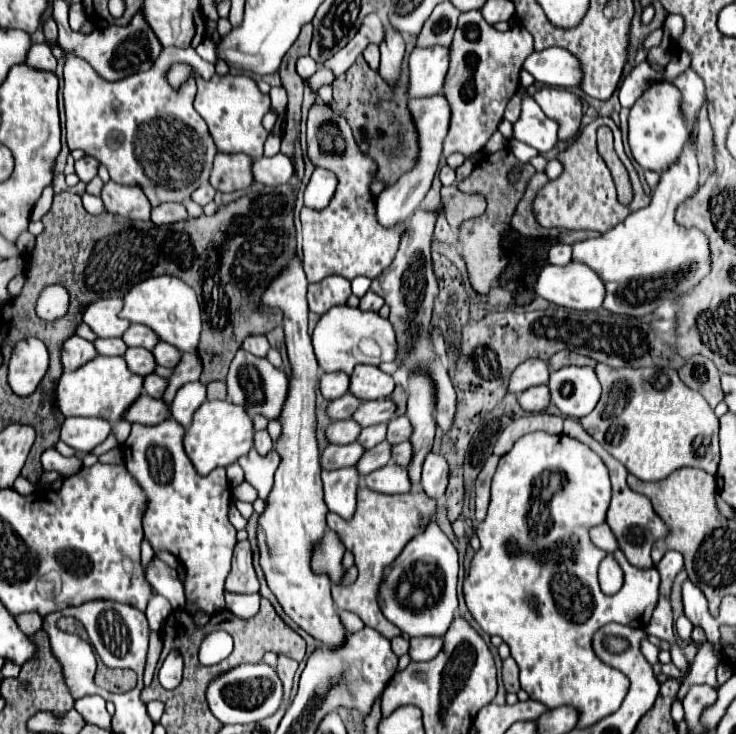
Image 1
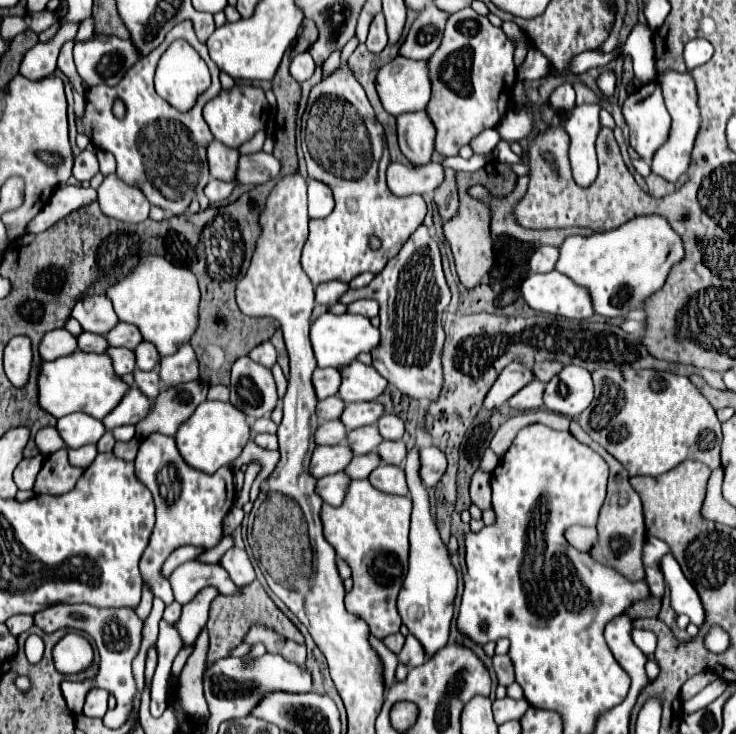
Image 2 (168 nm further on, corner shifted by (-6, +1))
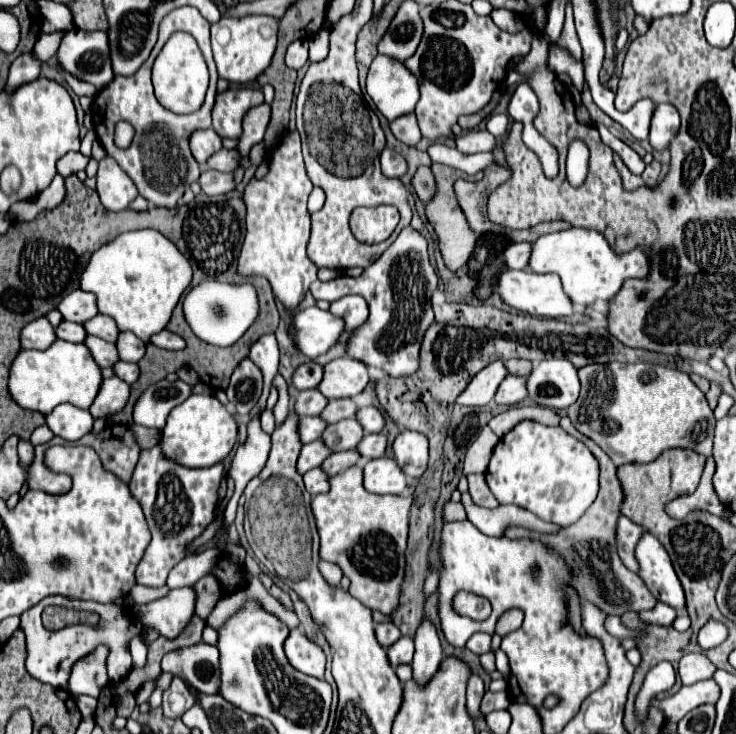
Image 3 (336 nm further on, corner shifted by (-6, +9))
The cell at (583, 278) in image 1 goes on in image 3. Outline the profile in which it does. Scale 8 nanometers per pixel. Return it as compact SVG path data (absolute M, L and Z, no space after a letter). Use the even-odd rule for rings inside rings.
M502 271L498 277L498 283L494 287L494 291L500 295L500 299L514 307L520 313L532 315L532 317L544 317L544 319L558 319L558 317L566 317L572 315L572 303L568 301L568 297L564 297L562 285L560 285L560 277L546 273L546 275L538 275L538 273L528 273L528 271Z

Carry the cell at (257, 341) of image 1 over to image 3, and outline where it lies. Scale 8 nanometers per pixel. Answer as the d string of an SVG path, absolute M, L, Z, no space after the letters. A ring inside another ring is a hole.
M262 335L252 347L250 347L250 355L252 363L258 365L258 369L262 371L264 377L264 389L258 403L249 413L249 418L261 415L266 409L266 402L269 395L270 387L272 387L272 379L278 373L278 343L274 335Z

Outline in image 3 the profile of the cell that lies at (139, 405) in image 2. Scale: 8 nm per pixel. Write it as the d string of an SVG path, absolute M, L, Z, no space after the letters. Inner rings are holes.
M110 377L104 379L100 383L98 395L94 399L94 403L90 405L90 413L92 417L108 417L112 413L122 411L122 407L126 405L130 395L130 385L120 381L118 377Z

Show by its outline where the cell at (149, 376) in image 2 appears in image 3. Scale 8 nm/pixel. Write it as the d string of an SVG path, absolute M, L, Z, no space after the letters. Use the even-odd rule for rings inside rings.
M118 361L114 363L114 375L122 381L128 381L128 383L134 383L138 379L138 365L136 363L126 363L126 361Z

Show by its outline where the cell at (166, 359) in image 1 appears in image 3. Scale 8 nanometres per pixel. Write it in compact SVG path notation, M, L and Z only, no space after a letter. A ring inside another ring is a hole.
M118 333L116 339L116 351L118 351L118 359L120 361L130 361L130 363L138 363L146 351L146 343L140 341L136 335L132 333Z

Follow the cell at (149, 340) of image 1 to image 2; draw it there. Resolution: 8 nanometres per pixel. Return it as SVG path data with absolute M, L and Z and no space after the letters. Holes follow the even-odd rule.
M118 323L110 333L106 333L106 339L112 347L126 347L126 349L136 349L136 345L144 341L136 325L130 323Z

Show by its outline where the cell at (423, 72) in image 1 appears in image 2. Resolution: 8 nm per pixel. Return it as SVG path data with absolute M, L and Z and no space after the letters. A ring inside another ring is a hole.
M396 57L380 69L376 89L384 109L394 113L394 117L406 111L426 109L432 95L428 61Z

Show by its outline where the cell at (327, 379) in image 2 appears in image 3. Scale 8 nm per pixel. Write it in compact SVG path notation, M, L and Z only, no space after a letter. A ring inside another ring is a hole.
M308 361L308 363L302 363L294 375L292 375L292 385L296 389L314 389L318 383L320 383L320 377L322 377L322 367Z

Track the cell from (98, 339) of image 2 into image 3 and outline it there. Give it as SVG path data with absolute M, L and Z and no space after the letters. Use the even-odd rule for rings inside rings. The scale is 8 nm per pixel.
M62 321L56 327L56 337L70 341L70 343L82 343L84 341L84 327L80 323L70 323L70 321Z

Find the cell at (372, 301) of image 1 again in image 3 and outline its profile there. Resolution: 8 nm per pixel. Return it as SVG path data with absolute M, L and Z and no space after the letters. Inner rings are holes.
M348 295L330 303L330 313L344 321L344 331L352 331L362 325L368 317L368 305L362 297Z

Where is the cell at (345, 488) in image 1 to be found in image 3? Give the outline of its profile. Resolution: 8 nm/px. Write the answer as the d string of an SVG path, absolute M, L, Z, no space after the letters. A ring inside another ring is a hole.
M310 469L308 473L304 473L304 487L310 495L318 495L318 493L326 493L328 491L328 477L322 469Z

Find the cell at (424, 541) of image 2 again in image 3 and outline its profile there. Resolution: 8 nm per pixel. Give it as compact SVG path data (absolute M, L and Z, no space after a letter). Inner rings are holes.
M428 619L422 621L414 643L416 643L416 653L412 659L412 679L418 685L426 685L438 673L440 663L444 659L438 633Z

